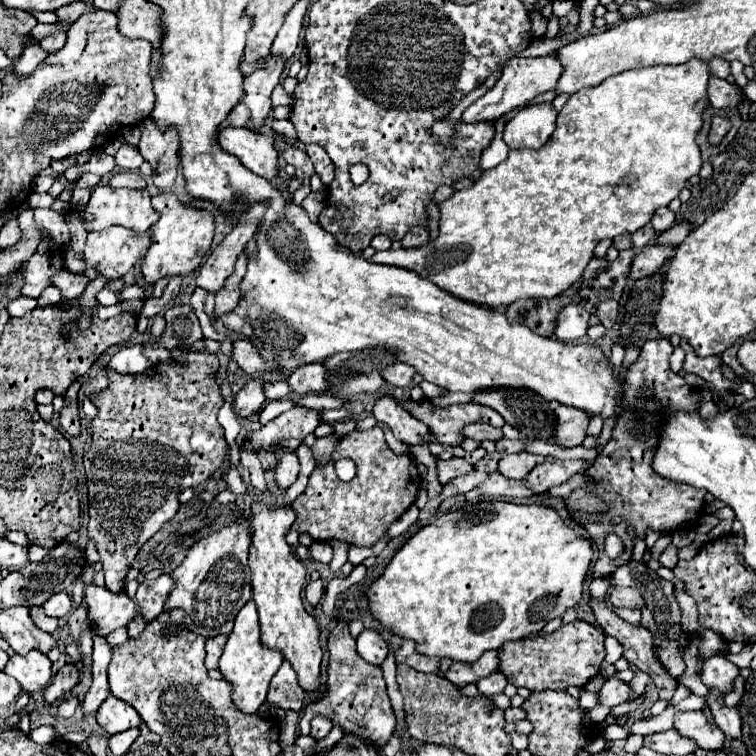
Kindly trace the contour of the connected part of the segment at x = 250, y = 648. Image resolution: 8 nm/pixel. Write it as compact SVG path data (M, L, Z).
M249 601L237 615L233 633L227 639L225 651L219 659L219 671L227 683L231 683L231 701L239 711L243 713L255 713L267 697L269 681L277 673L277 669L283 663L283 655L279 651L269 651L259 643L259 617L257 607L253 601Z

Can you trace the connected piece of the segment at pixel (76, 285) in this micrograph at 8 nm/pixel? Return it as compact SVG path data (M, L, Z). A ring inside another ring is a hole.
M65 269L51 277L51 285L57 287L61 291L61 297L67 299L67 301L77 299L87 283L89 283L89 279L85 275L73 275L73 273L65 271Z

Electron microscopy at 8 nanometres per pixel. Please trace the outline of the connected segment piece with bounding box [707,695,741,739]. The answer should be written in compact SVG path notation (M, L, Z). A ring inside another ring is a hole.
M709 695L707 699L709 699L711 713L713 713L713 721L723 731L725 739L741 739L741 717L739 717L739 711L735 707L727 707L721 697L715 699L715 697Z

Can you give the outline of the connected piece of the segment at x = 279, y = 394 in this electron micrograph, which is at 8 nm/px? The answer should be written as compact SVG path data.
M279 379L279 381L267 381L265 383L265 395L267 395L267 401L285 399L285 397L289 397L289 385L283 379Z

